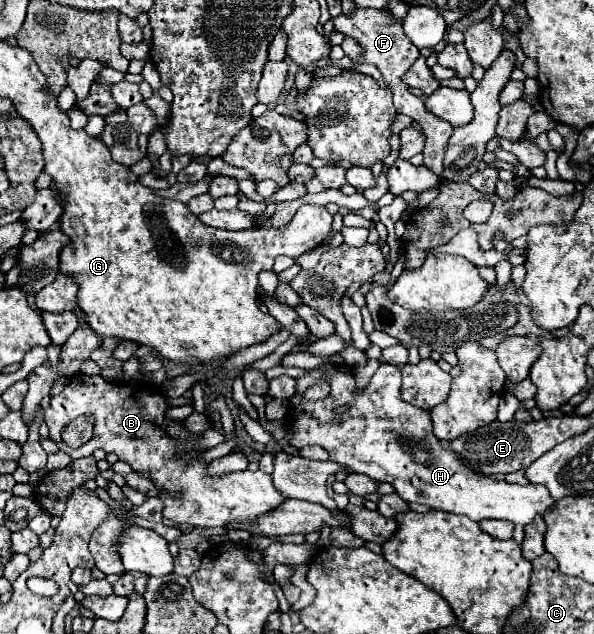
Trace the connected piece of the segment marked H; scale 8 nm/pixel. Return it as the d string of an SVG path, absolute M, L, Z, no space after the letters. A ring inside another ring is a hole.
M381 363L369 385L361 391L361 395L355 395L355 379L353 373L347 365L337 367L329 373L327 381L331 383L331 395L321 399L321 401L303 401L301 393L313 385L321 373L307 371L303 377L297 379L297 393L289 401L289 415L291 415L291 429L293 429L293 439L291 445L301 449L307 445L319 445L329 453L329 459L341 465L347 465L355 473L365 473L375 481L385 481L395 487L395 491L409 503L421 503L431 509L447 511L447 513L457 513L457 515L467 515L473 521L483 521L483 519L505 519L511 523L519 525L529 525L535 521L535 517L543 517L547 511L555 507L555 499L549 495L549 491L543 485L517 485L517 483L507 483L507 481L497 481L487 475L477 475L471 469L467 469L453 451L443 449L441 441L433 435L431 431L431 417L423 409L417 409L413 405L407 405L401 399L401 371L395 365ZM339 405L351 405L347 413L335 415L333 409Z

